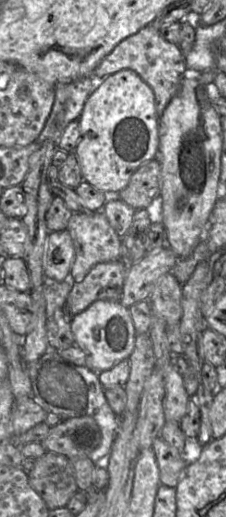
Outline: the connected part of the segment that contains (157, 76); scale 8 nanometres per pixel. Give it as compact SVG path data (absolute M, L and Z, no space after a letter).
M147 25L120 42L101 60L92 76L96 81L101 81L105 77L123 69L135 71L152 88L160 118L169 102L179 92L187 66L185 55L179 46L165 40L160 35L159 30L152 25Z

